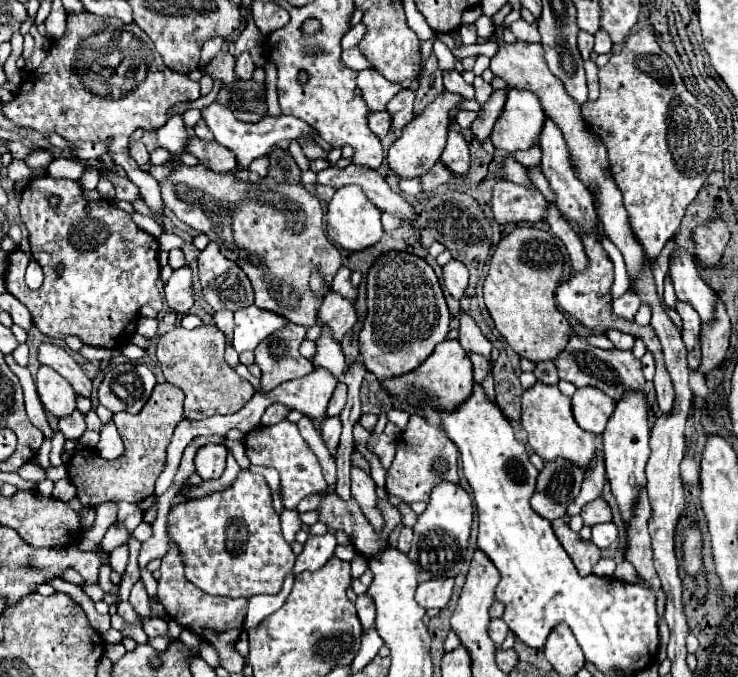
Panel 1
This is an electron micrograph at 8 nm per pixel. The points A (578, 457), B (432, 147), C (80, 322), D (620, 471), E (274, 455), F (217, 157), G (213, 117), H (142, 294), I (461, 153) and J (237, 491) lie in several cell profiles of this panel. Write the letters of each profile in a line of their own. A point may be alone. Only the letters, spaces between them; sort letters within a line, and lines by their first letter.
A
B
C H
D
E
F
G
I
J

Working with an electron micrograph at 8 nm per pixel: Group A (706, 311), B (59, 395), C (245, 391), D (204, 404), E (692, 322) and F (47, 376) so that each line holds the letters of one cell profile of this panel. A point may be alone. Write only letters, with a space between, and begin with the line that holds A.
A
B F
C D
E

